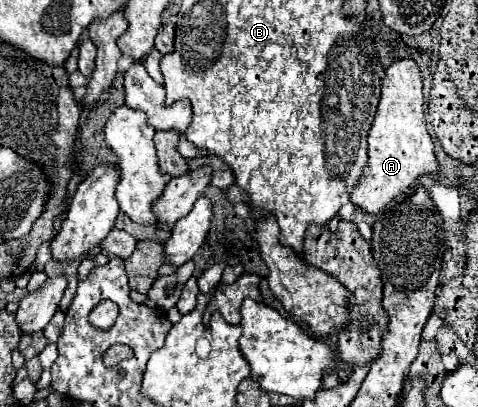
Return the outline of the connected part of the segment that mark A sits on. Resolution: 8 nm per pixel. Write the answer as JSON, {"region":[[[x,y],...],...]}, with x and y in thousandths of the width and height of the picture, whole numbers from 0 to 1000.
{"region":[[[837,145],[816,160],[799,194],[799,238],[770,327],[766,435],[732,479],[732,494],[757,518],[791,528],[883,430],[916,430],[916,396],[908,381],[908,351],[891,322],[883,253],[883,189],[874,160],[862,145]]]}

